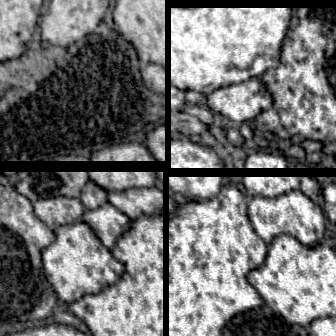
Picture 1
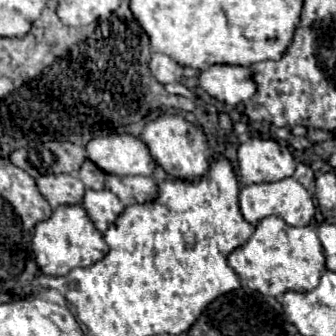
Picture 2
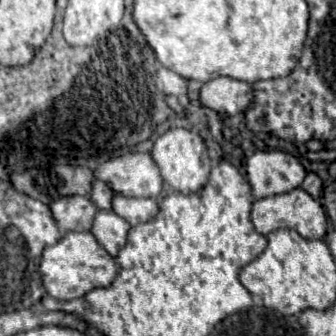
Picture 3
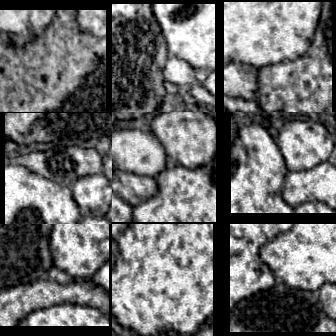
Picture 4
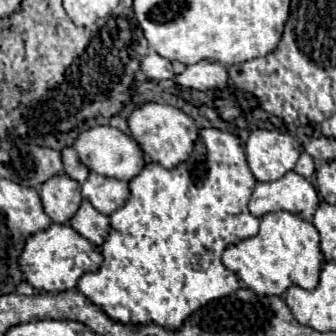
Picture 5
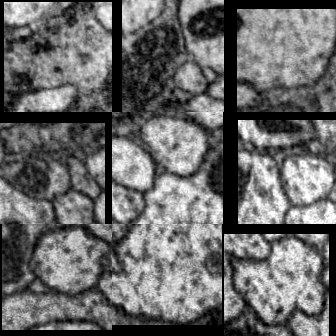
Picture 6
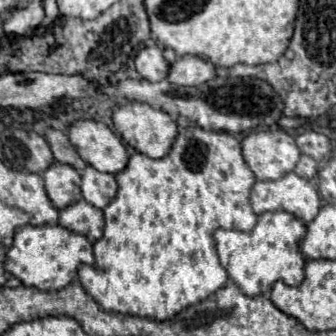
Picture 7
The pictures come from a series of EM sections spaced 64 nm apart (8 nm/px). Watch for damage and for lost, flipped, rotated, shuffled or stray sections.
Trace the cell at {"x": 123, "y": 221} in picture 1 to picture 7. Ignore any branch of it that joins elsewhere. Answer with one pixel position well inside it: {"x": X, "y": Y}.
{"x": 81, "y": 217}

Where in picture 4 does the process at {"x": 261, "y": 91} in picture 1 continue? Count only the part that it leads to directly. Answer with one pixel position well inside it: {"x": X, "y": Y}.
{"x": 236, "y": 80}

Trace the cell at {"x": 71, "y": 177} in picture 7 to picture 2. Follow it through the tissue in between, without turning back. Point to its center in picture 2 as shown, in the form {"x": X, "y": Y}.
{"x": 57, "y": 189}

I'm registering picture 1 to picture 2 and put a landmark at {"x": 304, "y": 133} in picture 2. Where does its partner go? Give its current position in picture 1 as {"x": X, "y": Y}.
{"x": 309, "y": 142}

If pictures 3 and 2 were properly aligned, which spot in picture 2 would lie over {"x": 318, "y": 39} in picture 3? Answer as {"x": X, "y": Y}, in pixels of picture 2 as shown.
{"x": 313, "y": 21}

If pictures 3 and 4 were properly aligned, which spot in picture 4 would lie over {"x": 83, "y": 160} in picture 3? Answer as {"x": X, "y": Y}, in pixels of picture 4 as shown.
{"x": 98, "y": 144}

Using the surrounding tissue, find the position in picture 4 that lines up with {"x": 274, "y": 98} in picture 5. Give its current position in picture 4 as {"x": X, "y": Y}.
{"x": 299, "y": 101}

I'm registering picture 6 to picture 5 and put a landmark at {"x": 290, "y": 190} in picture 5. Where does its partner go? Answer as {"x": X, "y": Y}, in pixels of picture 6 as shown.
{"x": 325, "y": 217}

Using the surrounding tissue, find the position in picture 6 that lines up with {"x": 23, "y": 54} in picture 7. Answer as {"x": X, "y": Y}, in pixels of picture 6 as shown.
{"x": 56, "y": 62}

